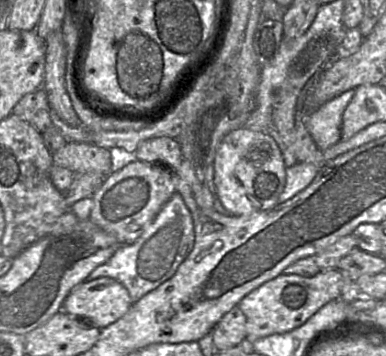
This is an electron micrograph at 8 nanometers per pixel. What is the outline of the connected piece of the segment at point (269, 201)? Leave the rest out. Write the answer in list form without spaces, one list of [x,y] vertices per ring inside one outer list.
[[[239,127],[221,140],[214,160],[214,184],[223,207],[234,216],[269,210],[279,203],[286,181],[286,165],[274,138],[265,131]]]

